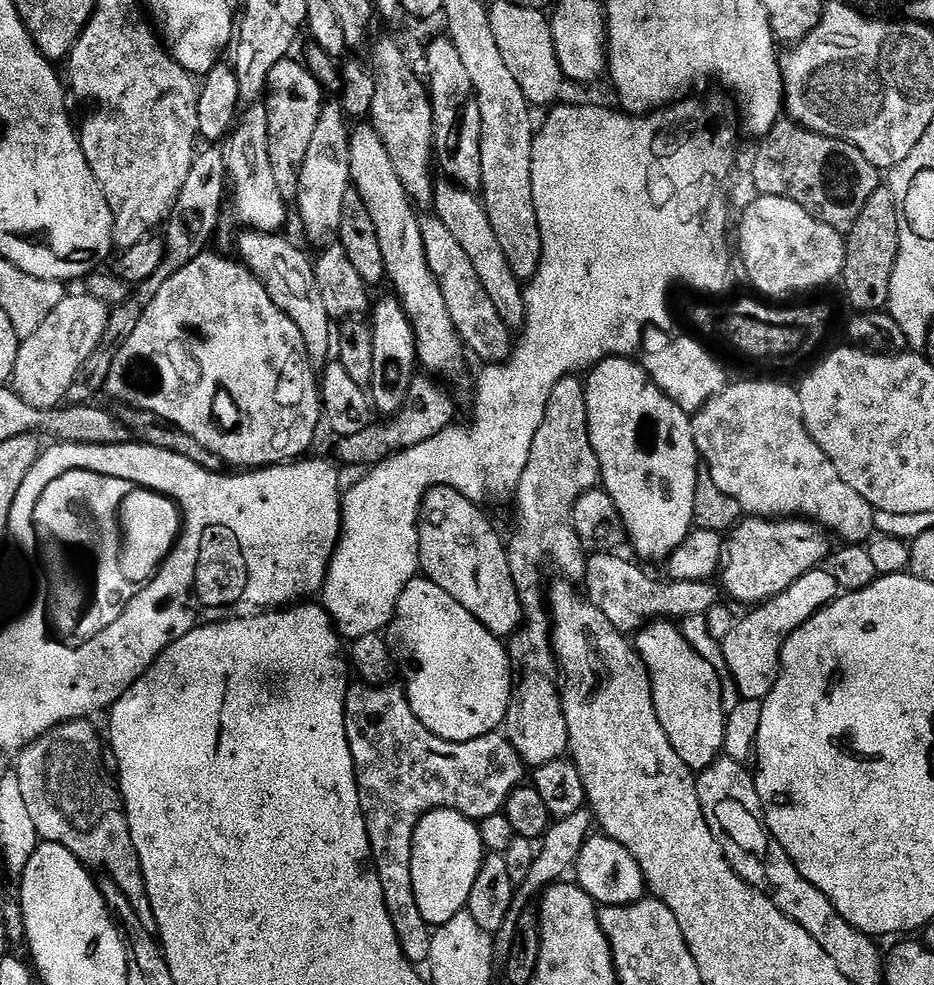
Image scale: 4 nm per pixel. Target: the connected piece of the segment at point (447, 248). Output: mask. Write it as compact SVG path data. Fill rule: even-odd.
M435 214L420 216L422 230L422 246L426 246L426 262L430 262L430 270L434 278L438 278L438 286L442 286L442 298L446 298L446 310L450 310L450 318L458 330L460 339L469 353L484 360L485 365L503 364L512 355L514 347L513 329L502 322L502 314L498 314L498 306L486 294L478 273L474 271L470 258L462 250L462 245L454 239L454 234L446 230L445 224Z

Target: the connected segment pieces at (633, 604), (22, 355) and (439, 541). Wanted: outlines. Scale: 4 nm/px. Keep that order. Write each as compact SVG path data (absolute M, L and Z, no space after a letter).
M616 552L591 553L585 559L582 577L582 588L590 603L598 606L598 610L606 614L610 626L614 626L619 632L639 633L649 618L703 616L710 610L710 606L721 603L722 592L717 585L717 589L715 588L715 583L707 580L682 582L671 578L655 580L650 573L639 568L639 563L631 564L626 557L620 555Z
M65 295L64 300L58 302L58 307L51 312L50 318L46 318L46 322L42 322L42 326L38 326L30 338L20 342L11 383L14 391L30 402L30 406L45 410L57 407L103 338L110 313L109 305L98 302L98 298L93 296L79 295Z
M433 488L426 493L420 507L420 567L427 579L442 586L442 590L446 590L450 598L466 606L466 610L470 610L470 614L474 614L474 618L478 618L482 626L489 628L496 636L510 638L520 627L522 619L518 590L514 590L505 541L500 541L495 526L480 508L483 507L477 501L466 498L453 488Z

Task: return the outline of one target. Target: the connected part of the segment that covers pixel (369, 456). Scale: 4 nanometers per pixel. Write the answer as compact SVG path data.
M428 374L417 375L413 380L408 397L399 412L389 415L381 422L374 422L366 430L361 430L358 434L339 437L335 442L335 459L341 465L344 464L368 464L364 466L375 466L389 456L395 456L404 448L418 446L418 442L427 442L429 438L434 438L434 434L442 434L442 430L453 427L456 416L456 404L452 401L452 396L444 392L440 384L435 384L433 377Z

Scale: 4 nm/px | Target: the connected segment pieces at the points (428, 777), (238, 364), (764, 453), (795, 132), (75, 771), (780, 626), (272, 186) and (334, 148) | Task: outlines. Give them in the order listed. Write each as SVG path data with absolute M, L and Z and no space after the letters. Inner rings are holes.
M396 682L383 686L353 683L348 689L348 697L344 703L344 717L356 767L360 809L364 812L372 859L378 878L382 882L386 910L390 914L390 922L394 922L394 934L398 934L402 954L406 954L410 963L417 966L427 965L430 961L433 929L426 922L426 918L422 918L422 910L418 910L418 898L414 898L414 878L410 878L412 839L420 817L436 808L452 808L469 820L479 822L504 812L512 792L525 783L524 759L518 754L518 750L514 750L507 735L499 731L466 742L454 742L444 740L438 734L426 730L426 726L422 726L418 714L414 714L410 706L407 691Z
M203 254L194 258L188 266L182 267L176 274L159 291L158 296L154 298L154 302L147 306L145 314L138 326L134 329L134 334L126 338L123 345L119 347L119 352L114 358L113 369L110 370L106 392L113 396L116 400L121 400L121 405L129 408L141 408L142 410L150 410L156 412L160 416L171 417L172 404L168 399L171 398L172 392L176 392L180 388L180 408L184 413L178 416L179 423L183 425L186 434L190 434L194 438L198 438L198 442L202 442L212 452L220 452L222 448L222 456L225 461L228 460L232 464L241 464L239 467L244 470L255 470L257 468L266 468L274 464L286 464L295 461L297 458L303 457L304 452L316 440L316 427L322 424L322 405L320 403L320 385L318 383L318 372L314 367L312 359L308 356L308 347L302 338L302 334L298 334L298 326L294 326L294 322L290 322L290 318L282 310L278 310L278 306L274 306L274 302L270 298L270 294L266 294L266 286L262 286L262 282L256 279L254 273L248 271L243 263L237 262L235 259L227 260L224 256L210 256L211 254ZM208 396L222 396L232 400L232 404L236 409L233 410L234 416L232 420L232 429L229 432L223 432L220 428L212 428L212 420L208 416L204 416L204 411L211 406L212 400Z
M748 380L745 384L729 383L717 396L710 398L702 405L700 411L691 417L691 422L696 451L700 454L703 467L725 494L730 494L730 498L738 498L738 506L742 506L749 517L807 518L819 524L833 537L841 536L841 541L847 542L849 545L859 545L873 535L874 510L870 506L870 502L866 502L866 498L862 498L862 494L858 494L858 490L850 490L850 486L846 486L846 482L842 482L842 474L838 474L834 462L830 462L830 458L826 458L822 446L818 446L818 442L814 442L814 438L806 430L802 418L800 394L793 385L791 388L788 384L775 384L772 380Z
M782 118L776 123L759 144L761 146L752 166L755 191L763 196L796 200L798 206L802 206L811 216L826 222L832 228L844 230L851 226L862 214L862 208L870 196L882 185L881 169L874 167L860 148L833 136L823 136L821 132L811 132L790 118Z
M87 719L68 720L57 728L42 734L34 743L19 753L20 761L14 765L22 788L23 801L31 815L35 829L41 841L49 844L61 844L77 856L89 869L105 868L107 879L112 880L126 894L134 914L146 926L146 930L155 934L158 930L158 918L154 918L154 906L150 906L150 894L146 890L146 878L142 878L142 862L138 850L134 850L134 838L130 834L128 815L124 812L124 800L120 797L120 785L117 777L104 765L106 748L100 745L100 736L96 728Z
M823 567L802 574L794 586L782 590L773 600L753 607L749 616L740 616L730 634L722 641L726 654L726 666L745 700L761 700L770 694L780 676L780 655L788 636L794 634L810 617L841 595L841 588L831 571Z
M267 103L254 104L242 113L227 144L227 170L231 195L236 195L237 218L253 232L279 233L288 220L289 205L278 190L278 182L274 182L274 170L270 170Z
M325 114L318 122L318 130L314 130L310 150L306 150L306 162L302 162L298 194L294 201L294 208L300 211L300 220L304 223L304 232L310 239L327 241L339 233L342 202L351 183L350 127L342 117Z

